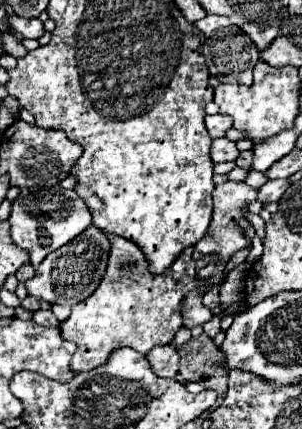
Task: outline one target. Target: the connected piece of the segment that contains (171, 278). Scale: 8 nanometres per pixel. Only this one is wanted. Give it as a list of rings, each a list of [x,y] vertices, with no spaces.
[[[112,235],[110,241],[110,261],[100,287],[88,299],[78,303],[72,309],[72,315],[60,323],[62,337],[78,345],[70,363],[74,373],[84,373],[102,363],[108,363],[110,353],[118,347],[132,347],[146,355],[156,345],[172,343],[176,331],[182,327],[180,303],[184,295],[188,291],[200,289],[196,273],[202,265],[192,259],[192,249],[184,249],[184,255],[178,257],[162,275],[152,275],[138,245]]]

